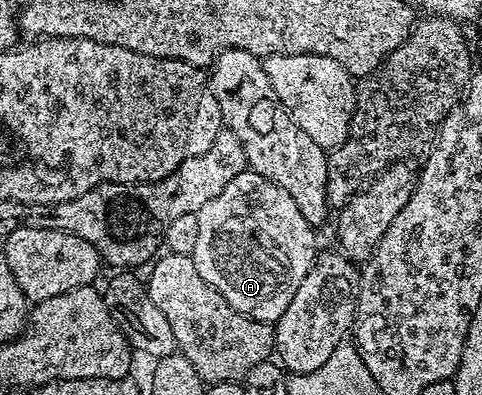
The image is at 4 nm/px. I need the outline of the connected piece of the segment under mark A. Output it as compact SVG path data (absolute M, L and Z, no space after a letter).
M251 170L241 172L239 178L231 178L226 188L196 214L199 218L199 239L195 241L192 258L195 270L199 270L199 278L215 286L215 290L219 290L219 294L223 294L223 298L227 298L239 314L275 325L319 255L314 225L299 214L299 206L295 206L287 190Z

